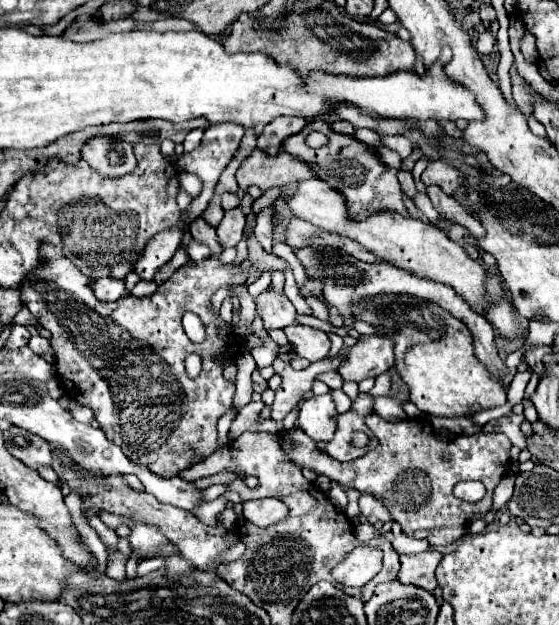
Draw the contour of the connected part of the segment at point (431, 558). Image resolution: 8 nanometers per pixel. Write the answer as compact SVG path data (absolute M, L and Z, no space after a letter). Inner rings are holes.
M427 549L417 555L401 555L401 569L397 573L397 581L403 585L417 585L427 591L437 587L435 569L443 555L435 549Z

